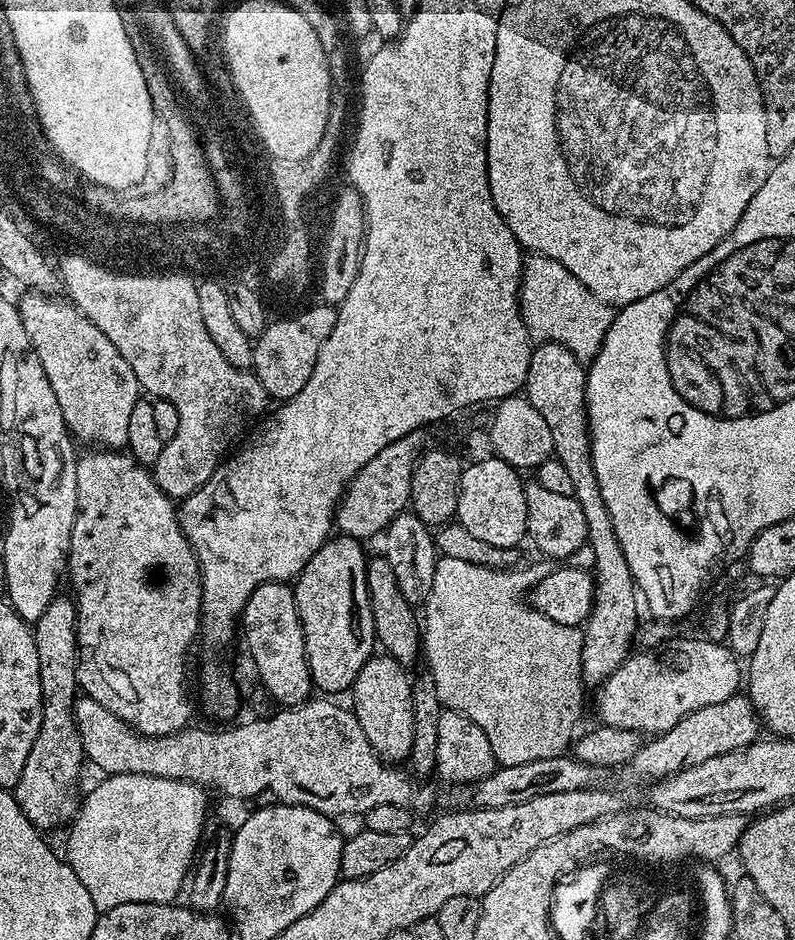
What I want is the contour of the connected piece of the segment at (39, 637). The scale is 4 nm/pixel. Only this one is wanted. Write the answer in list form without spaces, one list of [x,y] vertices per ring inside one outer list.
[[[57,595],[50,606],[42,610],[42,618],[34,621],[38,674],[42,682],[42,726],[38,726],[38,738],[34,738],[34,746],[30,746],[26,766],[22,766],[22,778],[18,778],[14,789],[22,814],[26,814],[33,826],[41,830],[67,825],[75,817],[78,807],[76,783],[80,780],[80,763],[83,765],[86,760],[74,718],[78,695],[76,601],[65,596]]]

